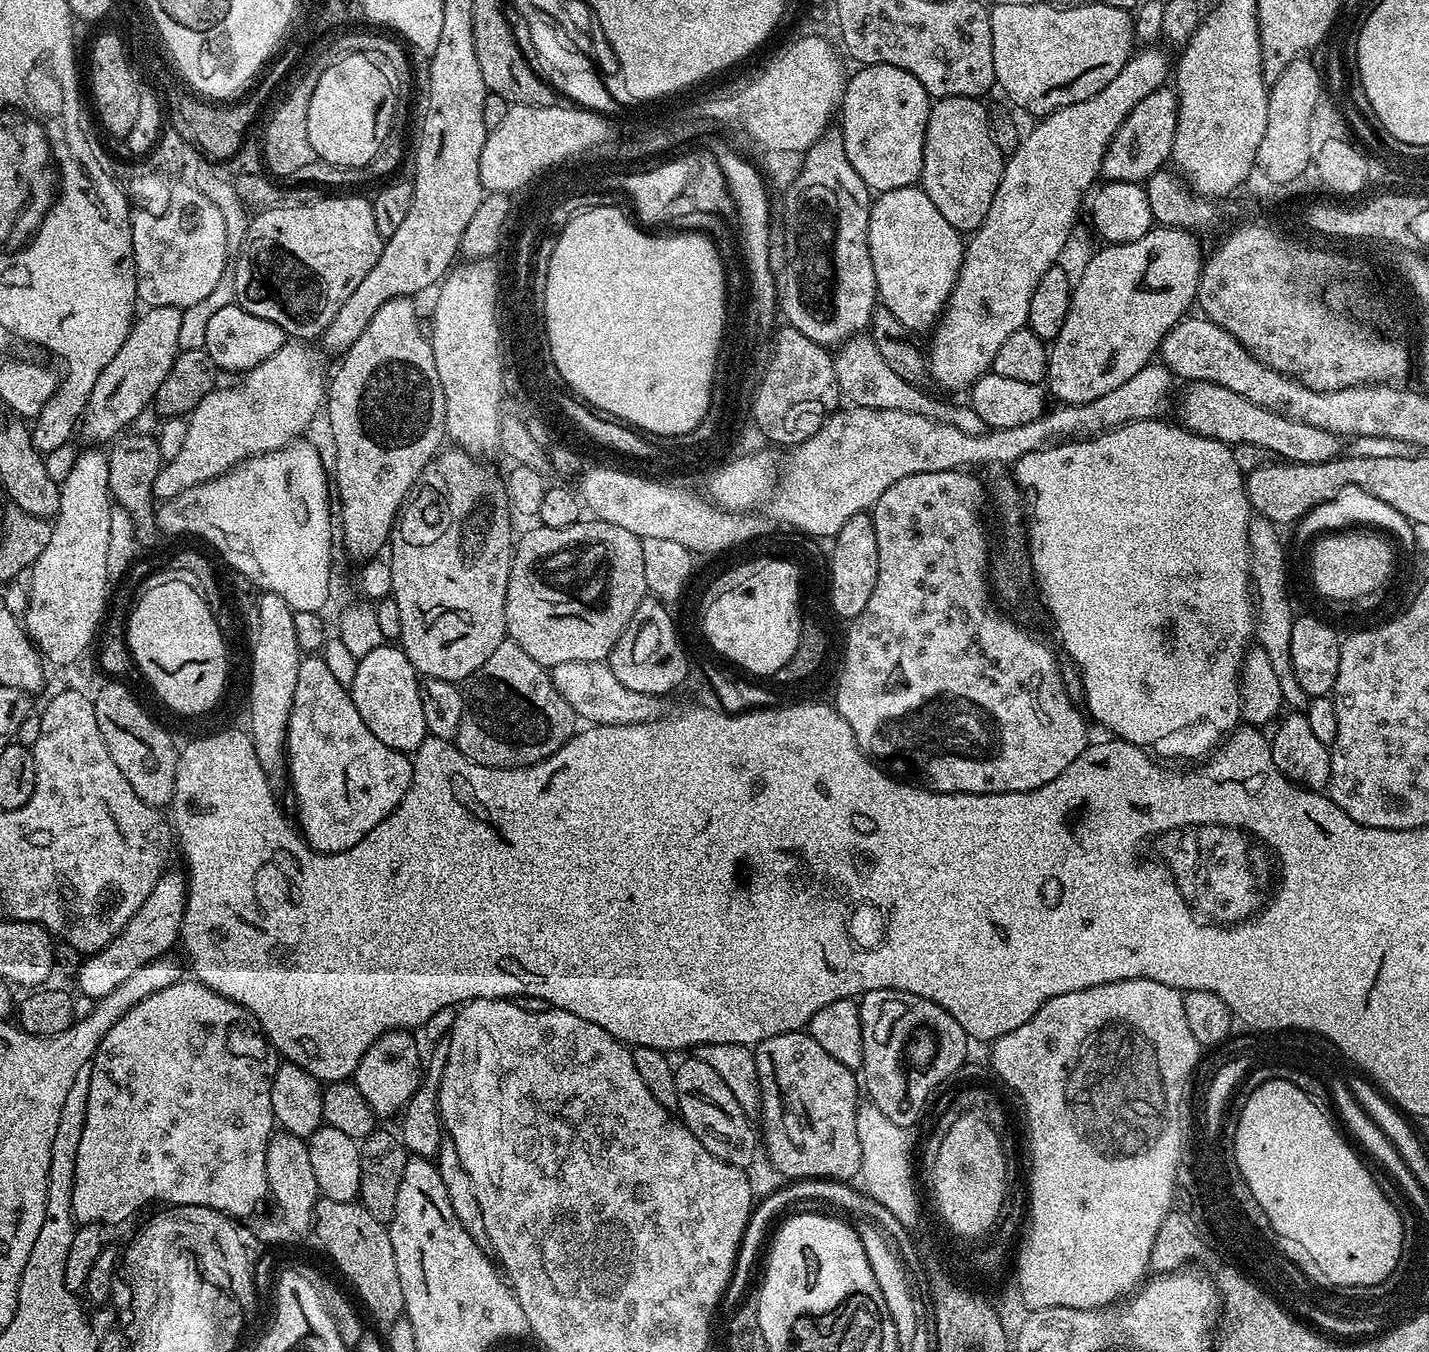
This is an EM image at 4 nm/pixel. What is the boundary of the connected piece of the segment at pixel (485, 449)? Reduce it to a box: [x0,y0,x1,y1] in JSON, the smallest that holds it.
[430,260,505,458]

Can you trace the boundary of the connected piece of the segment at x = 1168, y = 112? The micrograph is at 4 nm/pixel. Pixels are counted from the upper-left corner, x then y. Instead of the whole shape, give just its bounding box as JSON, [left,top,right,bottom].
[1100,86,1178,184]

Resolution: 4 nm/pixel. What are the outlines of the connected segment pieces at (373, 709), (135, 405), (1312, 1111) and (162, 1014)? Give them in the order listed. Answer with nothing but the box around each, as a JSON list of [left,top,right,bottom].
[[350,642,428,754],[82,306,182,446],[1234,1078,1404,1286],[72,978,278,1225]]

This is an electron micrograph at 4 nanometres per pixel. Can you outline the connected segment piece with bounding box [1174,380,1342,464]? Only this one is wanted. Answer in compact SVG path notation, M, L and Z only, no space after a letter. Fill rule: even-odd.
M1194 380L1185 388L1188 389L1185 390L1184 397L1175 401L1174 412L1176 408L1183 427L1197 436L1209 436L1210 439L1221 440L1229 446L1253 444L1255 448L1266 450L1281 461L1294 464L1317 464L1341 455L1341 437L1326 430L1318 430L1314 426L1306 426L1306 422L1282 418L1282 414L1274 414L1262 406L1251 404L1246 398L1242 398L1242 394L1234 394L1234 390L1226 390L1226 386Z

